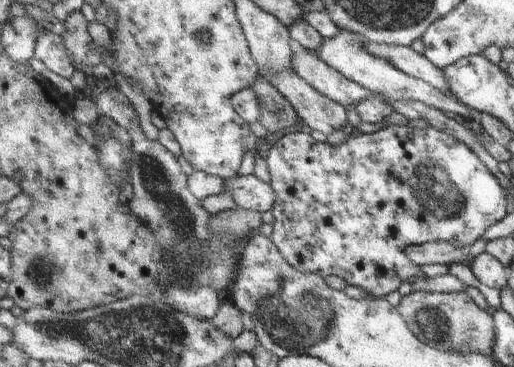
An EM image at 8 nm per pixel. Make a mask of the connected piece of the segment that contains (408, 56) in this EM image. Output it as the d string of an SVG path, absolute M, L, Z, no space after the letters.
M367 39L362 42L362 48L380 60L386 60L388 64L394 65L394 68L408 76L422 80L442 92L444 96L452 96L452 92L446 86L446 80L442 78L442 72L433 64L430 64L424 56L416 53L409 46L396 46L396 44L384 44L370 42Z

